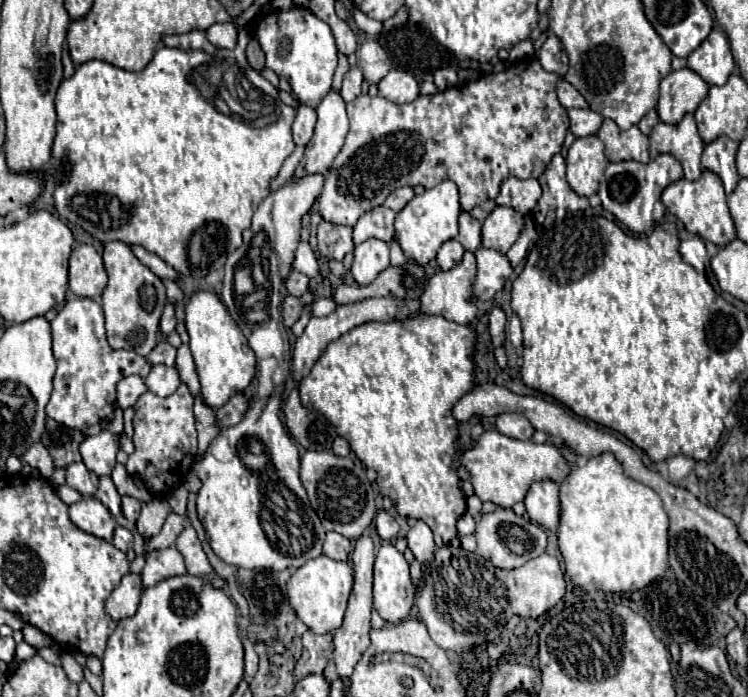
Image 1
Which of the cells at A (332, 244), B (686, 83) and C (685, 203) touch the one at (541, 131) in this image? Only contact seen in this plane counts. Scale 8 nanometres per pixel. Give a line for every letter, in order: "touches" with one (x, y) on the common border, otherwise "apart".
A: touches (338, 223)
B: apart
C: apart

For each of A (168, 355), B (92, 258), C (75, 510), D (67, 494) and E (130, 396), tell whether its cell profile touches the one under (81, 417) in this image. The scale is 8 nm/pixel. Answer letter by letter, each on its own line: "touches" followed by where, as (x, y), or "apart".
A: touches (148, 361)
B: touches (84, 297)
C: apart
D: apart
E: touches (119, 381)

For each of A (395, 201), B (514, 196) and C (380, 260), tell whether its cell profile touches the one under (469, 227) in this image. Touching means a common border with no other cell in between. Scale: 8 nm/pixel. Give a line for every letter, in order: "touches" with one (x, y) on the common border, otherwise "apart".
A: apart
B: apart
C: apart

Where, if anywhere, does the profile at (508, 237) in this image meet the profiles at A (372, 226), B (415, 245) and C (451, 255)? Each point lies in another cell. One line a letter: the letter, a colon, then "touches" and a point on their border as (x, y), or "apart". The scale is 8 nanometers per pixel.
A: apart
B: apart
C: apart

